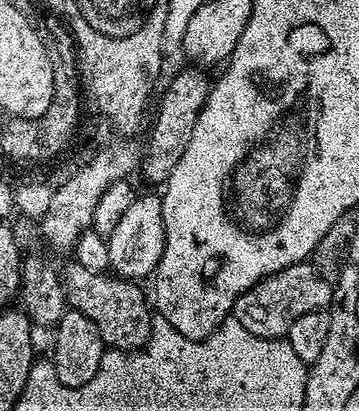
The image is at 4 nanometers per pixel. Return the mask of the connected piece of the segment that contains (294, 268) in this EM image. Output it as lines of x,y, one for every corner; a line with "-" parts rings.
311,263
291,265
282,271
272,273
269,277
263,277
254,287
250,287
246,292
241,293
232,305
231,316
236,317
235,324
239,328
254,331
254,335
283,338
294,323
294,319
298,319
307,313
327,310
332,300
332,291
333,286
326,279
322,279
322,275
318,275
318,271

